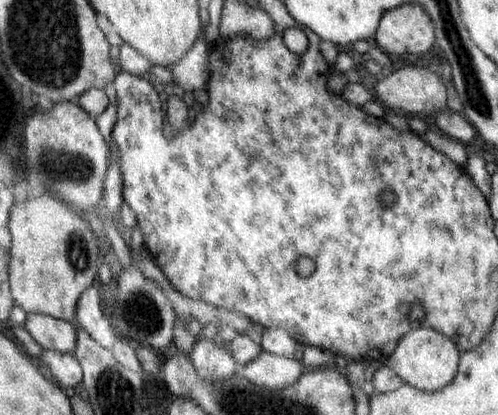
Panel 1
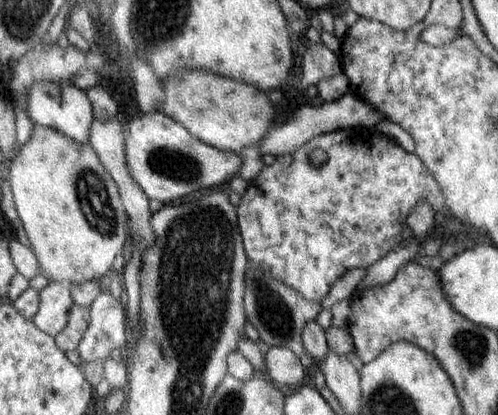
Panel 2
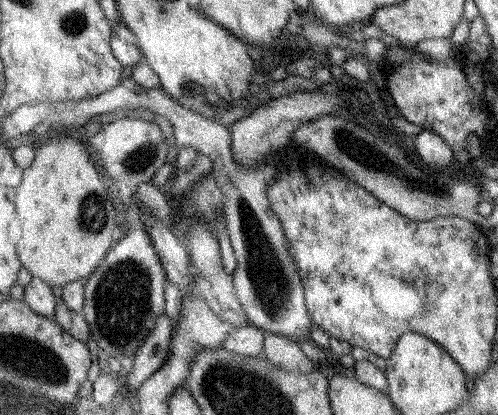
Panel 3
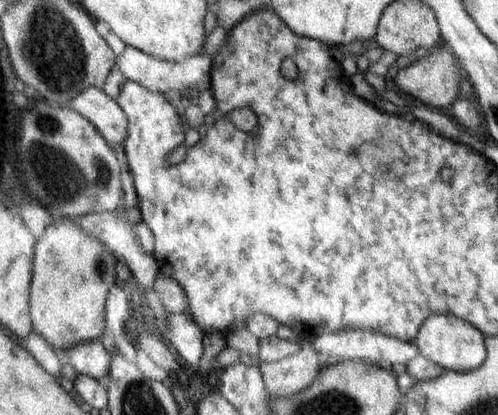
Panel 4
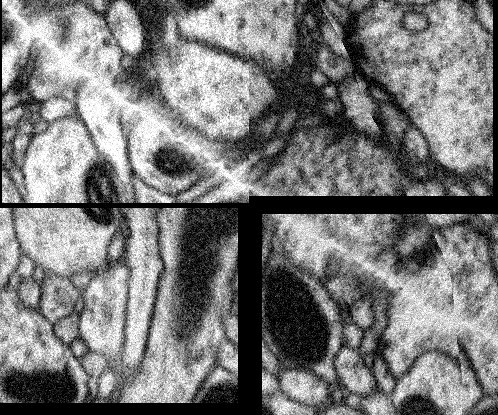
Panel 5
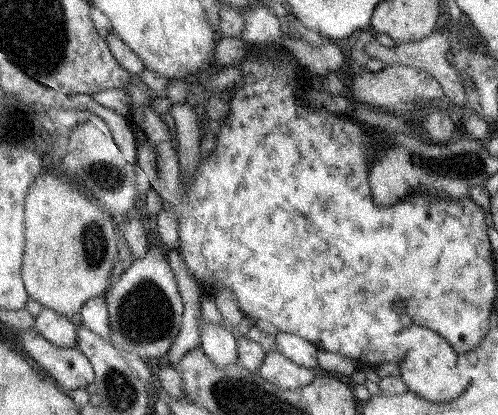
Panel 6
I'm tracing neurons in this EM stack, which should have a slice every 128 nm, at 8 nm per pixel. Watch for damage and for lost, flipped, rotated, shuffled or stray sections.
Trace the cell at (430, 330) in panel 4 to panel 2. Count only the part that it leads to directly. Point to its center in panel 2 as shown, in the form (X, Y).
(407, 396)

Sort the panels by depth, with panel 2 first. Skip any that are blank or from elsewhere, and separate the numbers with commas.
2, 5, 3, 6, 1, 4

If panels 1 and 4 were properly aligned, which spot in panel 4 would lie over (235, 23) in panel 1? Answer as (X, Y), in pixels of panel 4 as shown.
(249, 40)

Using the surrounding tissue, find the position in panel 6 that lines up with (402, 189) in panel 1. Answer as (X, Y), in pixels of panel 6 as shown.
(393, 187)

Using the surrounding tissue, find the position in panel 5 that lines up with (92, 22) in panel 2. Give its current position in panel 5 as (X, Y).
(120, 6)

